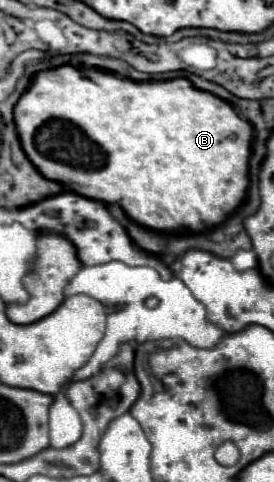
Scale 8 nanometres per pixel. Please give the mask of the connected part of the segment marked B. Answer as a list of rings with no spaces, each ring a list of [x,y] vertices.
[[[70,65],[42,71],[32,79],[30,89],[20,97],[20,103],[16,105],[16,127],[24,153],[46,179],[68,185],[70,191],[82,197],[102,201],[106,205],[112,203],[120,205],[130,219],[152,231],[168,231],[168,233],[184,229],[188,229],[188,233],[210,231],[212,227],[218,227],[222,221],[226,221],[226,217],[230,217],[238,209],[248,189],[248,159],[250,159],[250,143],[254,137],[252,125],[246,119],[242,119],[230,103],[224,103],[224,99],[216,99],[216,95],[194,87],[188,79],[132,83],[132,79],[120,79],[118,75],[104,75],[104,71],[92,71],[92,67],[70,67]]]

